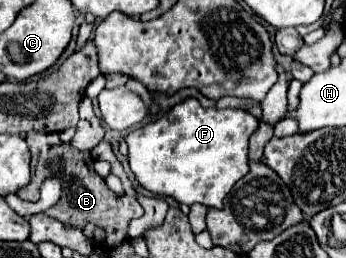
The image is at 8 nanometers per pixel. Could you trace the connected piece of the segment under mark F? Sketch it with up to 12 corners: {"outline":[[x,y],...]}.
{"outline":[[196,99],[124,137],[154,195],[220,209],[258,119]]}

